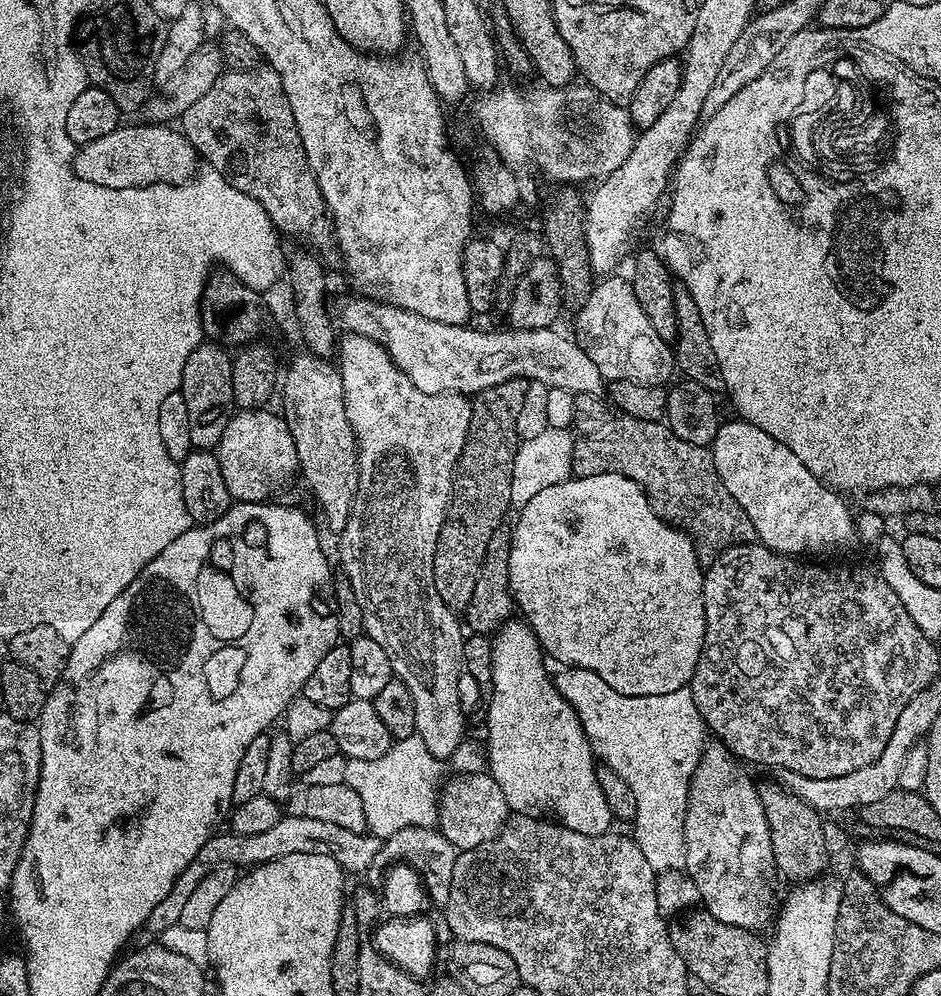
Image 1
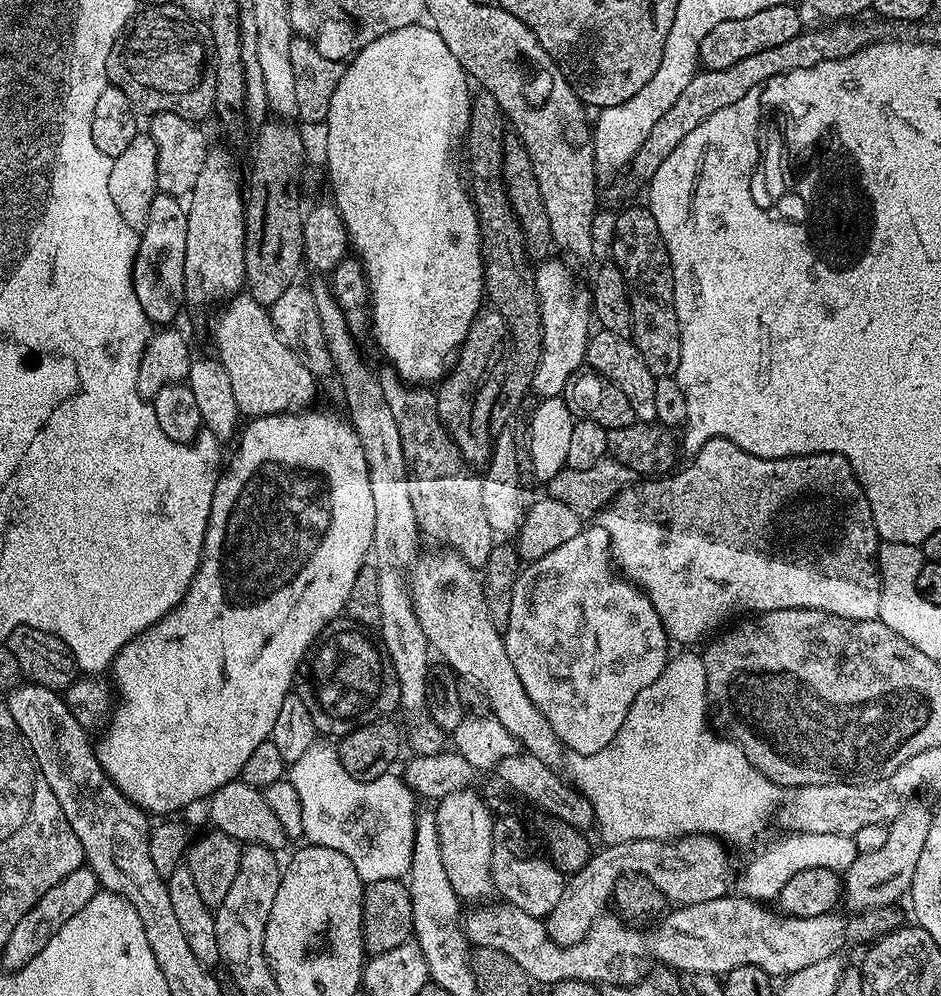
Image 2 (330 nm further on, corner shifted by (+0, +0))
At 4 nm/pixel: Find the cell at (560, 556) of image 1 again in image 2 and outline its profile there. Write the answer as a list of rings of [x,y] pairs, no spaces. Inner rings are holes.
[[[726,438],[707,440],[693,456],[696,457],[684,469],[681,467],[659,478],[644,478],[639,481],[641,484],[633,482],[627,488],[623,488],[608,503],[606,511],[599,517],[601,520],[598,520],[599,527],[606,529],[612,543],[611,557],[615,567],[648,595],[654,610],[658,610],[658,618],[662,618],[662,626],[675,643],[677,640],[678,643],[684,644],[680,646],[696,646],[692,644],[698,643],[703,636],[711,637],[721,627],[719,624],[731,616],[759,614],[770,610],[817,608],[838,618],[877,619],[880,569],[876,566],[876,549],[880,547],[882,541],[876,534],[876,523],[872,517],[870,502],[847,458],[838,454],[810,454],[788,456],[785,460],[767,460],[742,450],[742,446]]]

